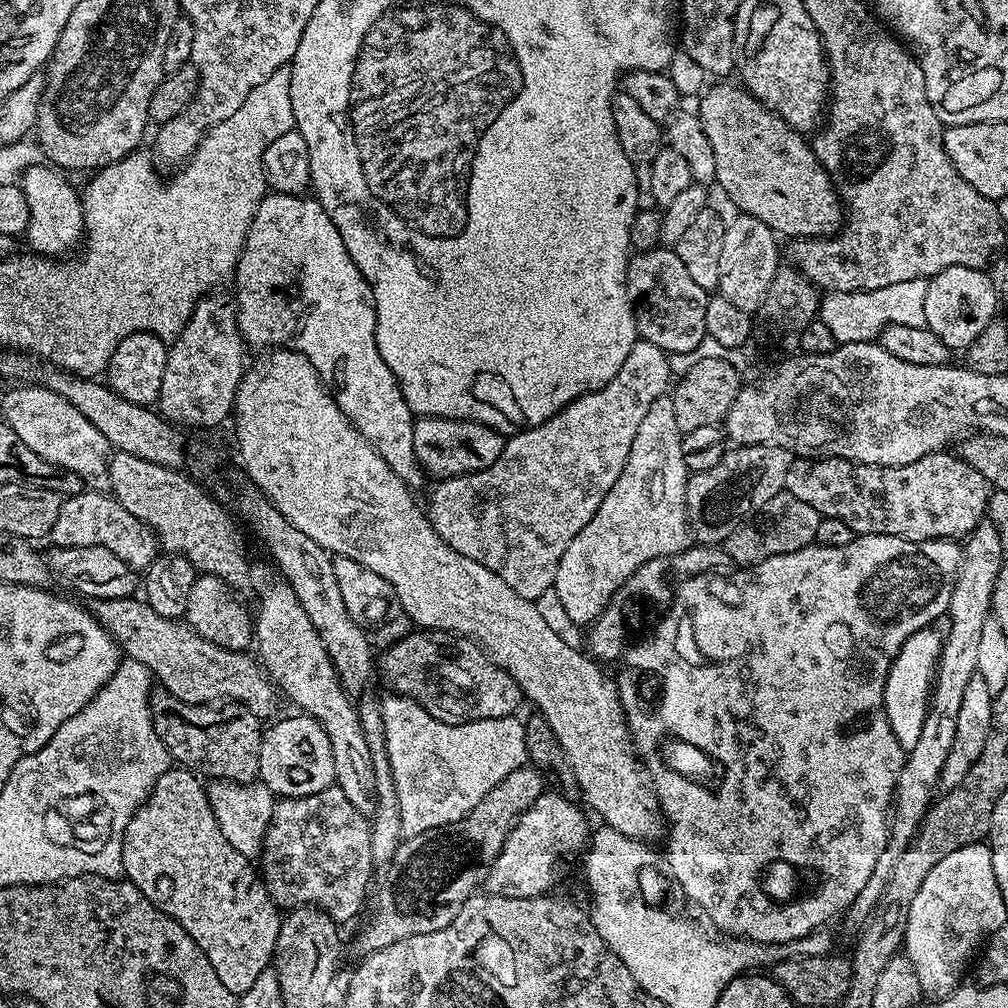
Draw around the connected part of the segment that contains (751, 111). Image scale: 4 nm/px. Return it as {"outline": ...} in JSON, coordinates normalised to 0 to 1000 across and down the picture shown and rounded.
{"outline":[[[726,81],[707,82],[710,84],[708,84],[707,87],[705,84],[705,86],[703,86],[692,99],[692,102],[694,102],[694,107],[692,106],[692,114],[696,121],[696,129],[704,141],[704,149],[708,149],[708,165],[710,166],[710,173],[708,176],[709,182],[714,182],[715,188],[718,189],[732,205],[734,205],[731,207],[733,207],[737,213],[747,214],[756,220],[760,220],[760,224],[764,224],[766,229],[773,232],[775,235],[816,236],[832,230],[839,217],[839,211],[835,205],[832,189],[826,185],[825,177],[822,175],[821,170],[817,168],[813,163],[813,160],[810,158],[810,152],[806,150],[805,142],[803,142],[795,132],[787,129],[775,115],[765,111],[756,100],[744,94],[733,82],[730,82],[731,84],[722,82]]]}

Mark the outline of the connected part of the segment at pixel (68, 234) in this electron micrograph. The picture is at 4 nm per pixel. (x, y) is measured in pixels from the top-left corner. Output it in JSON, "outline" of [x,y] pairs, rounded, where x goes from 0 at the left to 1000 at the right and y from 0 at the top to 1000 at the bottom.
{"outline":[[[45,162],[30,165],[23,171],[22,186],[26,192],[26,204],[30,204],[30,218],[26,239],[33,251],[49,256],[60,256],[71,245],[80,241],[83,228],[83,203],[78,189],[71,188],[66,174]]]}

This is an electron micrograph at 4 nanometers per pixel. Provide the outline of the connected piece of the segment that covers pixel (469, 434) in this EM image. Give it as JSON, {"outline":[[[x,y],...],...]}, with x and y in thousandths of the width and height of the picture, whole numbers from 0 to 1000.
{"outline":[[[419,413],[411,420],[413,459],[426,473],[461,472],[474,466],[482,466],[482,462],[490,462],[490,458],[494,458],[501,436],[501,430],[492,429],[486,423],[469,417]]]}

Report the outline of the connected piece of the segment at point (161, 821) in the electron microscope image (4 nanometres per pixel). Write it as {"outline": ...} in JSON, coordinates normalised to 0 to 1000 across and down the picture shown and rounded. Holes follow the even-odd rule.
{"outline":[[[188,764],[186,768],[184,768],[183,774],[163,774],[161,771],[158,771],[157,776],[153,776],[153,780],[150,786],[148,786],[147,791],[145,791],[142,798],[135,803],[135,807],[131,809],[129,815],[125,819],[123,840],[121,841],[123,869],[130,877],[137,879],[137,881],[149,891],[149,895],[153,895],[153,899],[157,899],[162,905],[174,907],[177,910],[179,917],[187,923],[188,927],[194,931],[196,938],[204,946],[204,950],[210,952],[212,963],[220,970],[220,974],[226,977],[226,981],[237,990],[241,988],[244,982],[248,982],[252,970],[256,970],[256,966],[260,966],[260,962],[264,962],[271,955],[274,946],[274,936],[276,935],[276,923],[278,922],[280,905],[274,896],[271,895],[270,888],[266,886],[266,880],[262,877],[255,858],[251,856],[247,850],[236,847],[236,843],[232,843],[232,839],[228,839],[228,835],[224,835],[224,831],[216,819],[216,812],[212,810],[212,804],[206,795],[203,779],[201,777],[198,779],[197,773],[199,774],[199,771],[195,769],[193,765]],[[233,901],[254,901],[254,905],[230,905]]]}

